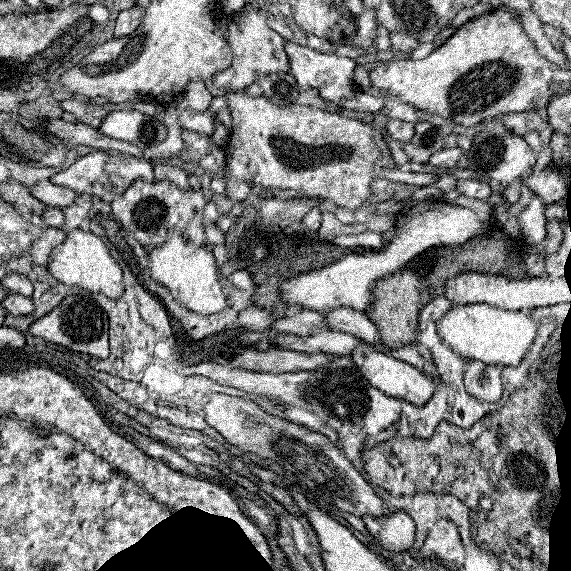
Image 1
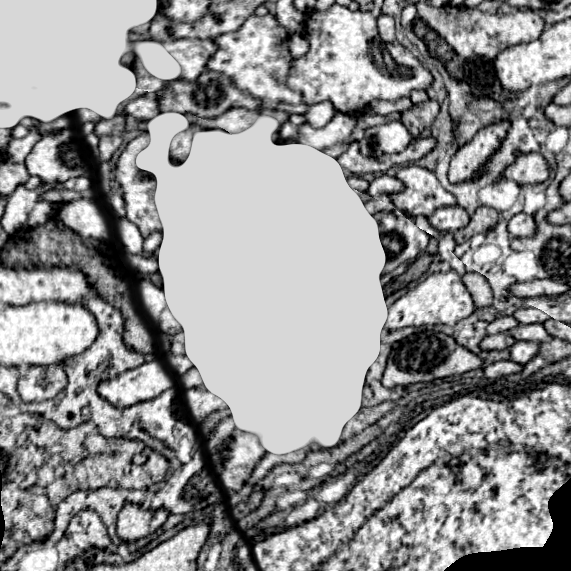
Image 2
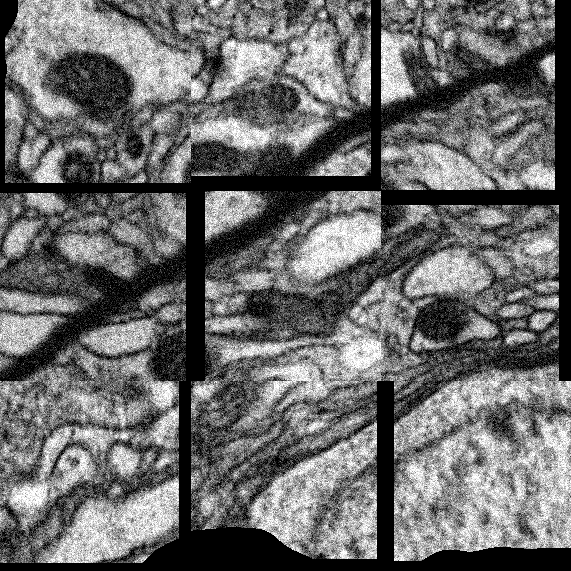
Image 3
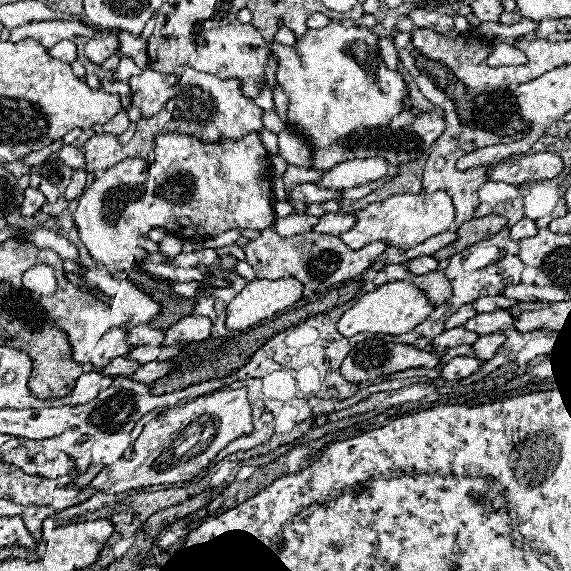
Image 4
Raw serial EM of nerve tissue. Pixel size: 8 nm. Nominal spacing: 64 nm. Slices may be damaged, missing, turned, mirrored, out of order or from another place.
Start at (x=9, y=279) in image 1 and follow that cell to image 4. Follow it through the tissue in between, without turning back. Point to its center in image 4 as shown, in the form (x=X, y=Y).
(x=465, y=313)

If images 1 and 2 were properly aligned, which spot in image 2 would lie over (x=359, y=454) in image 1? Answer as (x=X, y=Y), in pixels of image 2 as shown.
(x=176, y=454)

